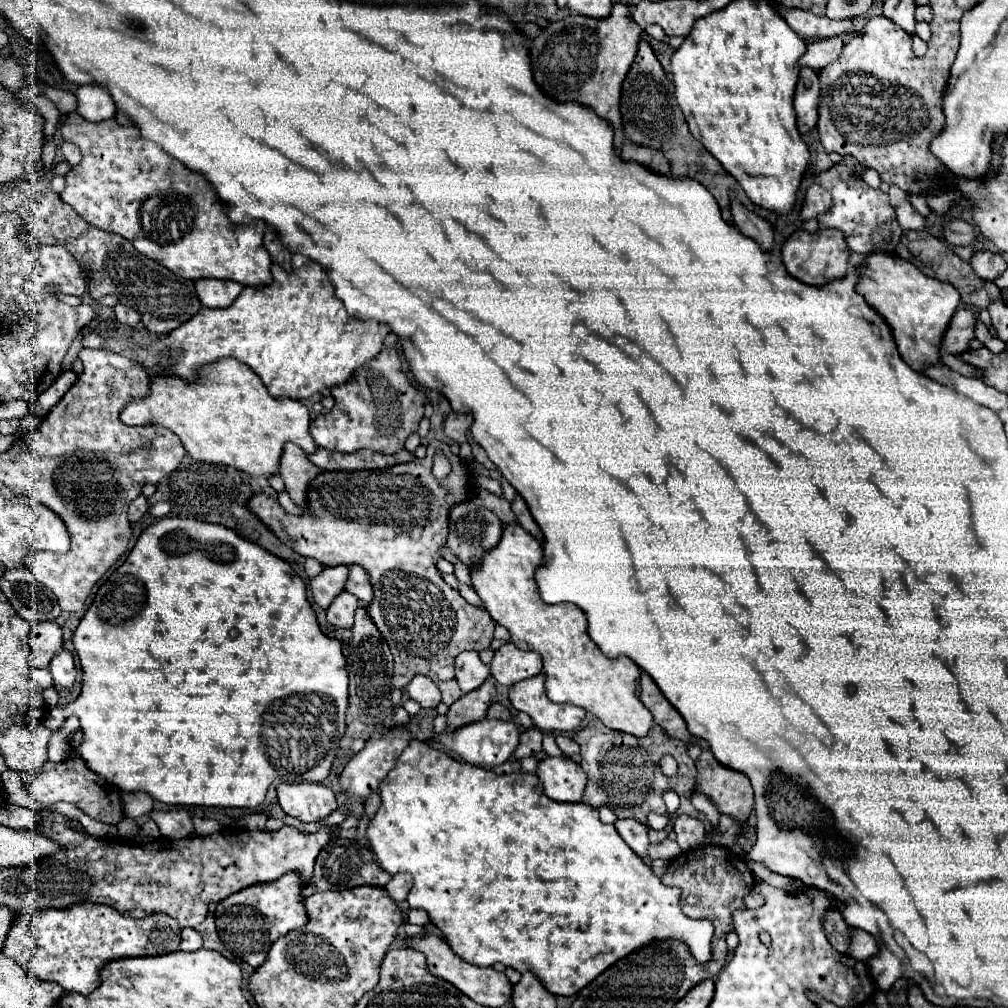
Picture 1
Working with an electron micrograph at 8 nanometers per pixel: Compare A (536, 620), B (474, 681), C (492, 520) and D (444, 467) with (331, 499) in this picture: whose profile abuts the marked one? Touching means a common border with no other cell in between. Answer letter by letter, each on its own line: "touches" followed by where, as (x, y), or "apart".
A: touches (489, 614)
B: touches (457, 655)
C: touches (448, 516)
D: touches (438, 477)

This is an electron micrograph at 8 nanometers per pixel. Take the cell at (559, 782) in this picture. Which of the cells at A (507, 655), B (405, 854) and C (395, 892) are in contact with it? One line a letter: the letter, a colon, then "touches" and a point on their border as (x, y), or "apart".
A: apart
B: touches (549, 797)
C: apart

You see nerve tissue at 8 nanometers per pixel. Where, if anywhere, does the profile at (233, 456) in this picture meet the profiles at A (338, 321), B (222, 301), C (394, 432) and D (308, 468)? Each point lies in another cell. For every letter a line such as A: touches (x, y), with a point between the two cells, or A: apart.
A: touches (239, 361)
B: apart
C: touches (311, 435)
D: touches (282, 451)

